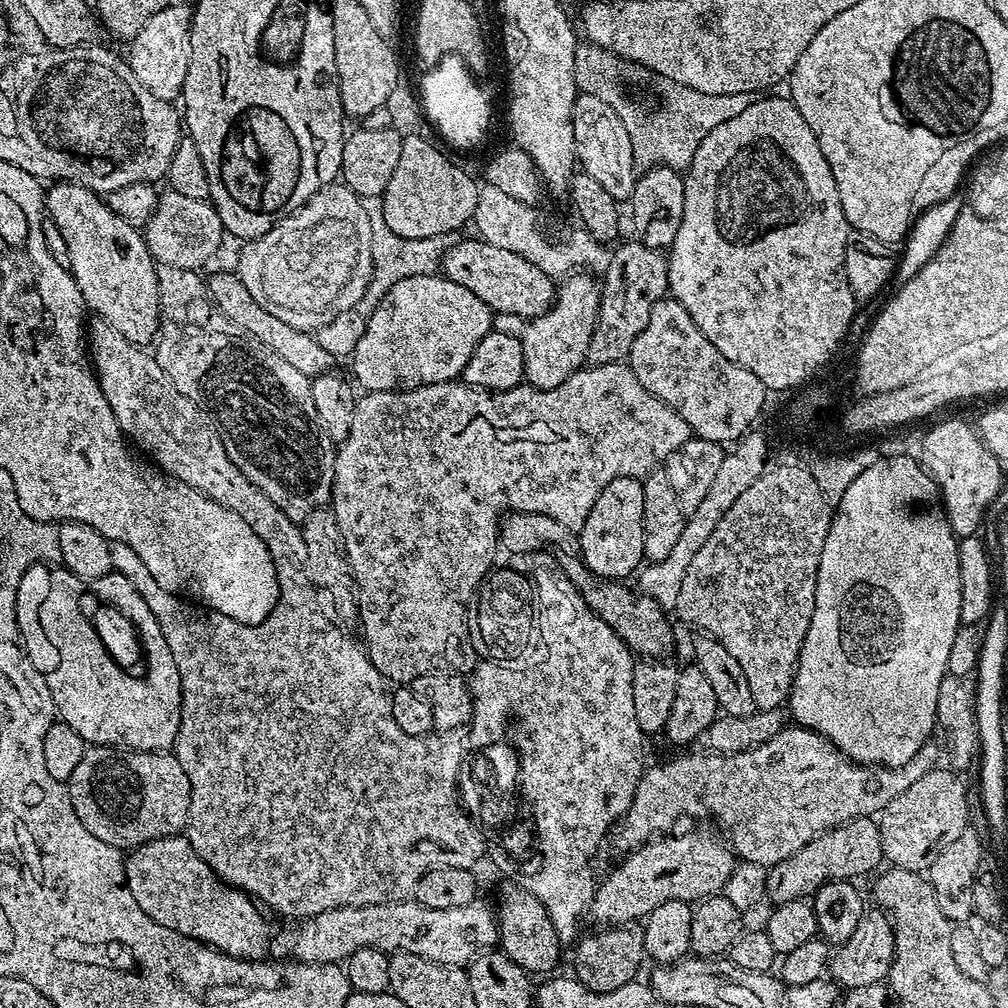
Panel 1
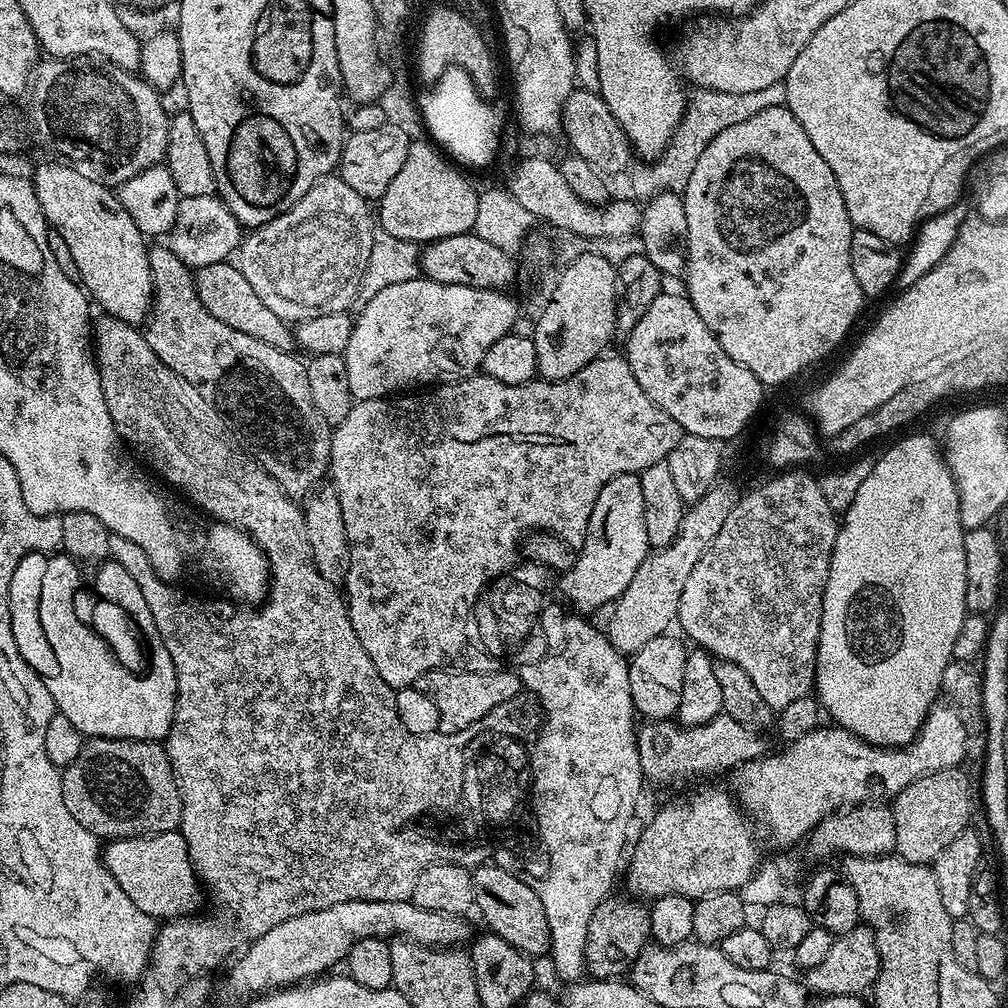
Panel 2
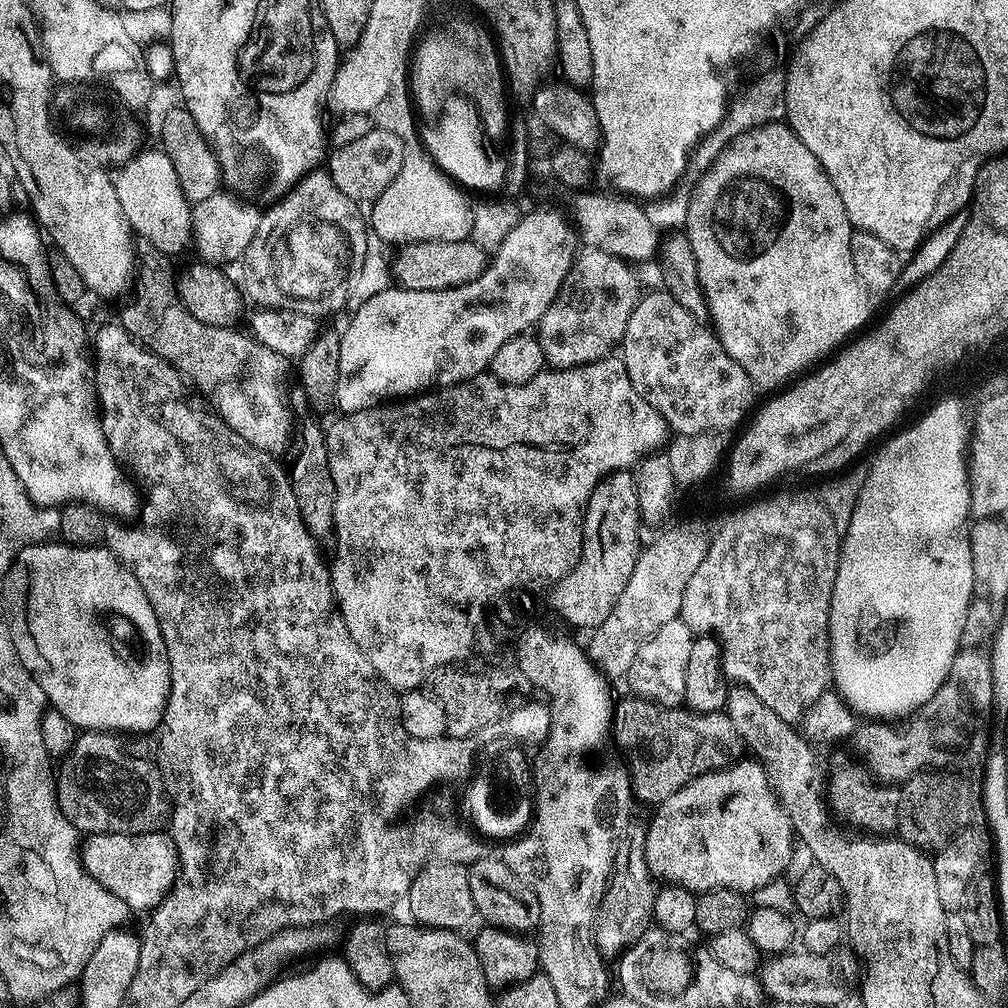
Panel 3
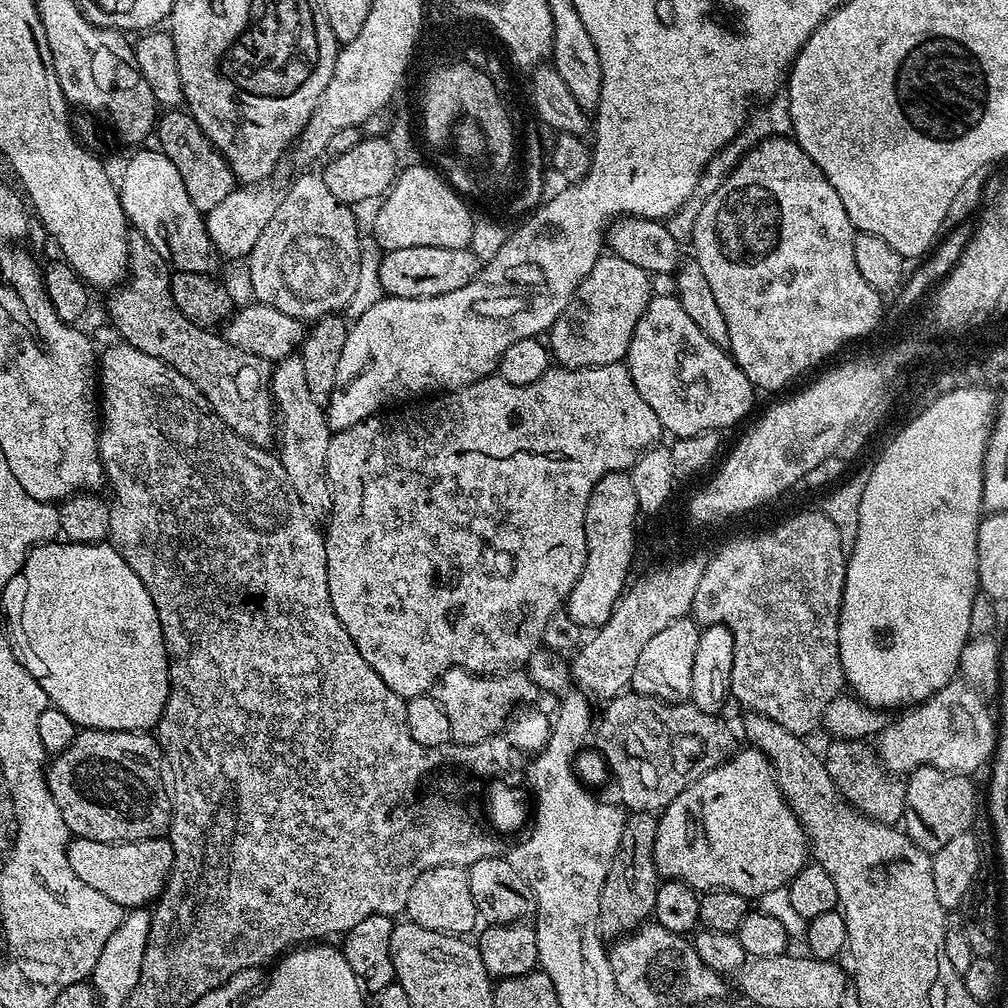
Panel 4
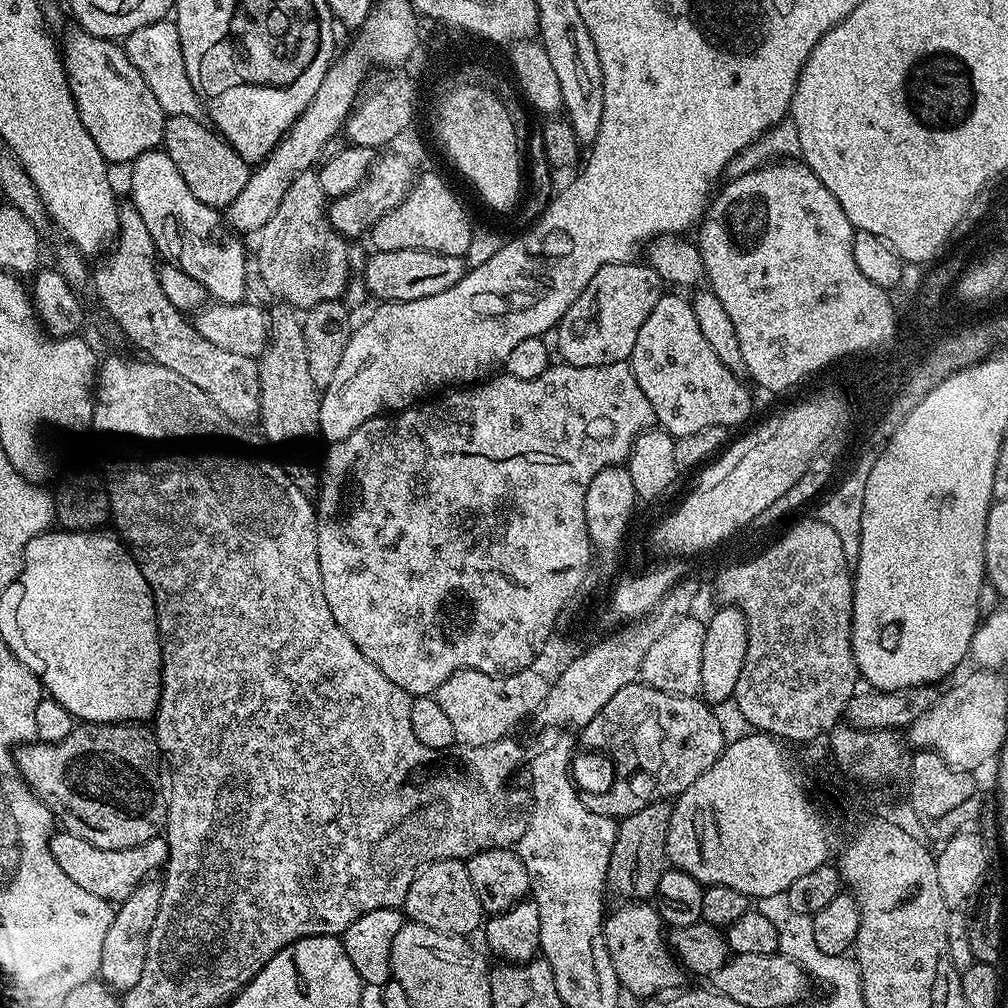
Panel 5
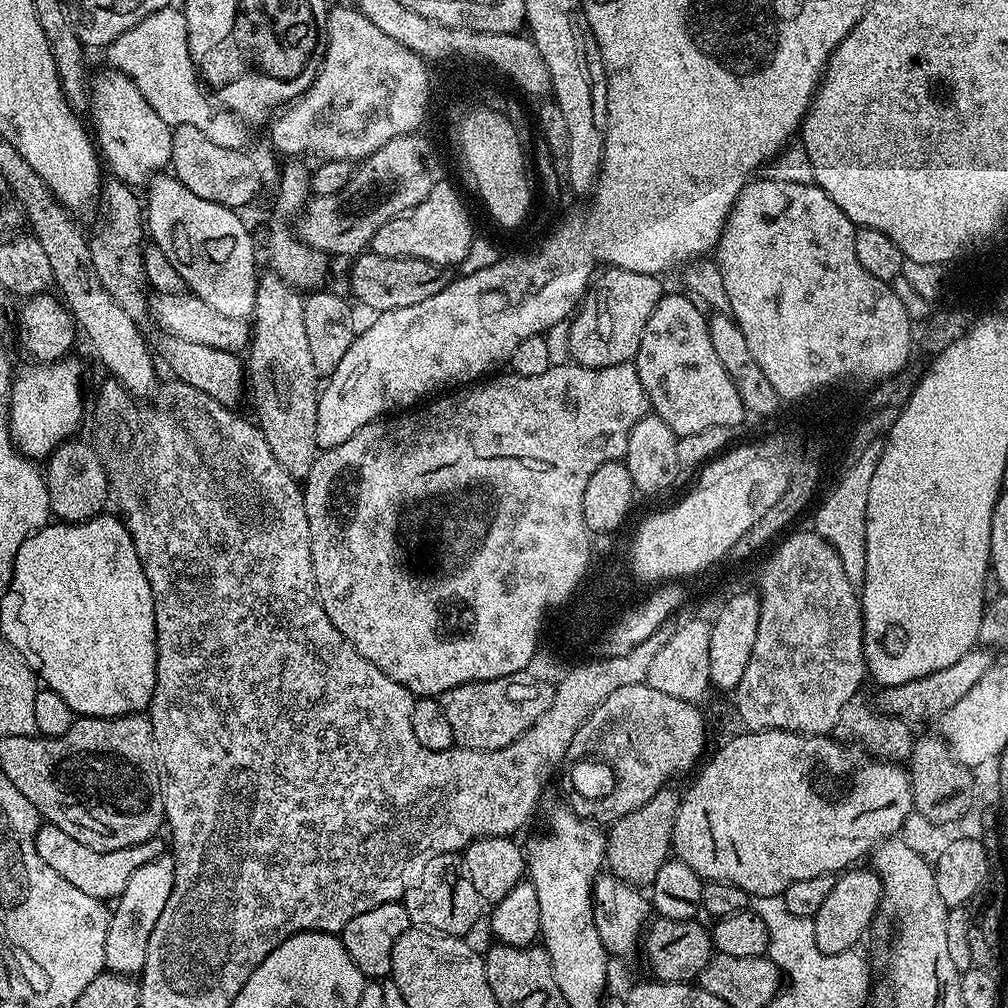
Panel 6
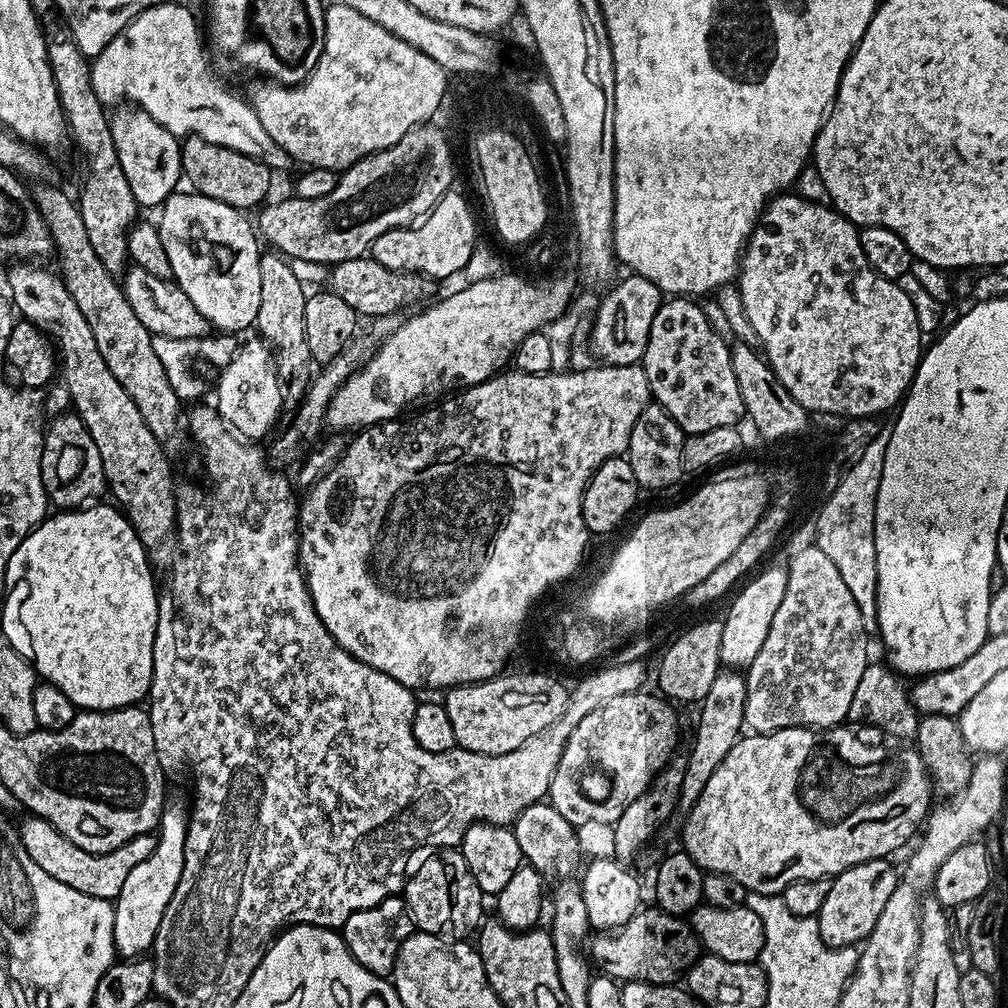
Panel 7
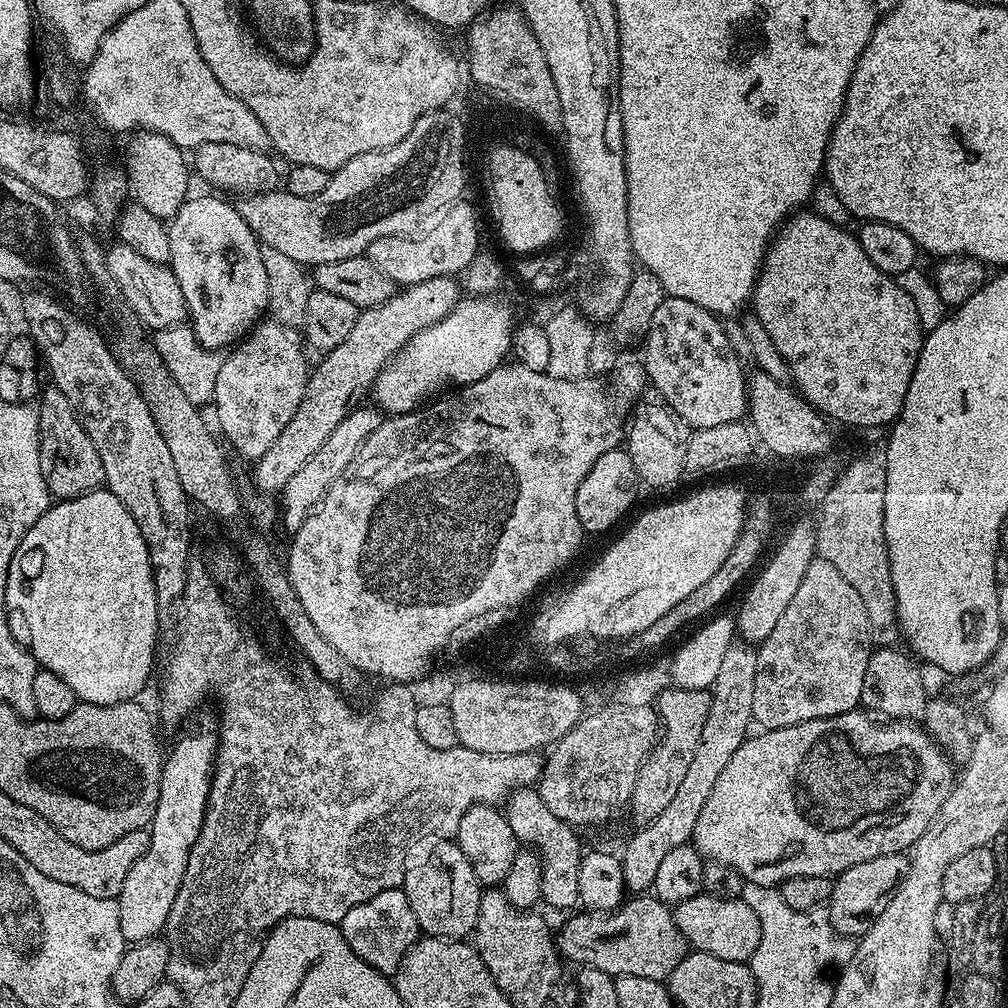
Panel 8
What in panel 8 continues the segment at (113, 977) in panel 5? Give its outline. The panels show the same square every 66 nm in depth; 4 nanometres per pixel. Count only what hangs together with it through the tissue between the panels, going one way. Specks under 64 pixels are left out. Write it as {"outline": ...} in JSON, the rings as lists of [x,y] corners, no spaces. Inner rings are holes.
{"outline":[[[199,716],[187,725],[188,736],[182,737],[163,761],[158,806],[154,810],[150,825],[150,846],[146,854],[142,854],[138,862],[134,862],[130,874],[126,874],[126,882],[122,882],[118,897],[122,938],[132,946],[142,944],[146,940],[155,940],[163,933],[170,906],[174,906],[174,898],[178,898],[178,890],[186,874],[190,850],[202,828],[208,795],[212,789],[218,726],[213,717],[211,720],[208,716]]]}

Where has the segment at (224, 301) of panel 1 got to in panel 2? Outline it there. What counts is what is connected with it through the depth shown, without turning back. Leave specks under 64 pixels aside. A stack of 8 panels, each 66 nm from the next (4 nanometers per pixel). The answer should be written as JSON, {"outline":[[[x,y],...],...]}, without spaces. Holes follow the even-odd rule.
{"outline":[[[232,262],[223,264],[211,264],[195,269],[196,293],[202,302],[202,306],[218,322],[226,322],[226,326],[234,326],[234,330],[242,330],[242,334],[250,334],[250,338],[258,338],[270,346],[274,346],[283,352],[292,352],[294,348],[294,336],[290,331],[289,321],[278,318],[274,310],[262,306],[262,298],[254,294],[250,282],[246,282],[246,274]]]}

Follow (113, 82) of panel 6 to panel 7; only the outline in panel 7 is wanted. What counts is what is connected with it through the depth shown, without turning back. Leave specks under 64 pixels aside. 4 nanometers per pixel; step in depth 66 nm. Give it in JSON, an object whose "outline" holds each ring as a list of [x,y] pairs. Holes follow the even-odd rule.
{"outline":[[[135,106],[117,107],[111,113],[108,125],[110,138],[114,140],[114,150],[118,152],[118,162],[122,162],[122,174],[126,174],[126,182],[130,182],[130,191],[137,205],[141,209],[159,209],[164,199],[177,191],[179,184],[176,183],[182,180],[181,141],[158,122],[154,122],[150,114]]]}

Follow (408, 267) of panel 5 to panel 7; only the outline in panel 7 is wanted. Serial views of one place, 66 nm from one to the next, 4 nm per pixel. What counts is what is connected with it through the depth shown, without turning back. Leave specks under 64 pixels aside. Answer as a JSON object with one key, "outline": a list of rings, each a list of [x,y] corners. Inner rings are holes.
{"outline":[[[368,254],[331,265],[330,272],[332,277],[329,278],[327,287],[338,294],[338,298],[342,298],[346,306],[353,308],[360,318],[390,316],[399,313],[399,308],[404,308],[407,304],[414,304],[426,296],[437,295],[435,292],[438,284],[431,276],[423,276],[420,272],[388,270]]]}

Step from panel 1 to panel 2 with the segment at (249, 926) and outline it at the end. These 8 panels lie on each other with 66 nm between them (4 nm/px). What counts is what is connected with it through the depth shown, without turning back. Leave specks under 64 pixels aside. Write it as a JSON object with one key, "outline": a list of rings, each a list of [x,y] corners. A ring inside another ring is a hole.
{"outline":[[[180,831],[156,832],[153,836],[135,836],[125,840],[113,840],[103,849],[102,859],[108,867],[108,873],[116,879],[118,886],[122,886],[126,898],[130,898],[130,902],[135,908],[150,914],[157,921],[167,922],[201,911],[200,903],[206,900],[206,896],[202,891],[202,881],[196,875],[196,867],[188,857],[186,838]]]}

